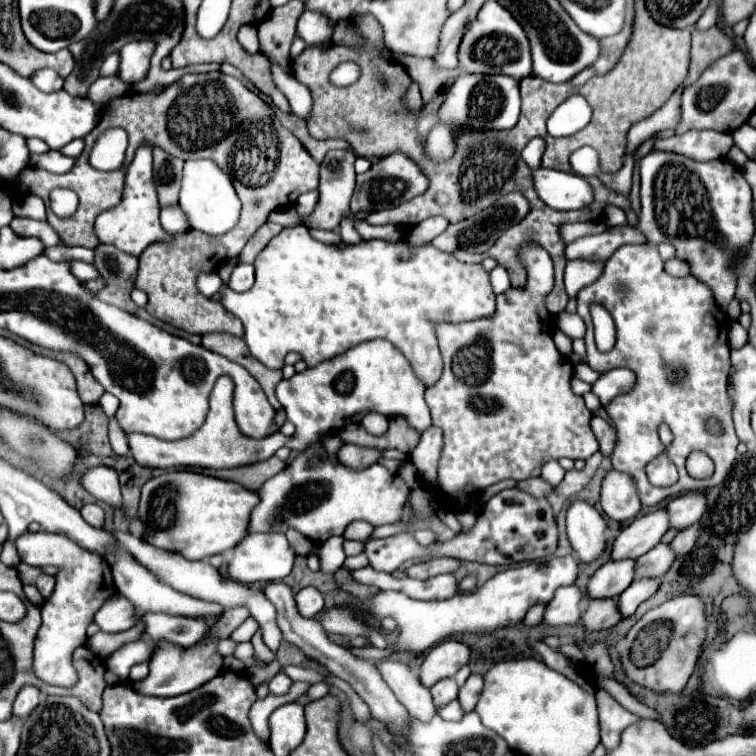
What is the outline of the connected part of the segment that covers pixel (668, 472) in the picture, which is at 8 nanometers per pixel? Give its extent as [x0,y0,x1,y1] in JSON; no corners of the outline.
[646,453,678,487]

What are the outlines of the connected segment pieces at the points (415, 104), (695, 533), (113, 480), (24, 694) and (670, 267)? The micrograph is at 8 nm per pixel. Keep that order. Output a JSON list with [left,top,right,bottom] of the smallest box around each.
[[406,83,422,111],[670,523,700,555],[80,467,124,509],[14,685,40,717],[666,259,690,277]]

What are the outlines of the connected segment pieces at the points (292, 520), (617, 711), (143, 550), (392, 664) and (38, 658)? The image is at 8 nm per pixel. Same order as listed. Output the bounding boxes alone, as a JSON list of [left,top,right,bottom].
[[250,443,410,543],[596,691,640,751],[112,533,282,651],[374,659,436,721],[16,531,116,687]]

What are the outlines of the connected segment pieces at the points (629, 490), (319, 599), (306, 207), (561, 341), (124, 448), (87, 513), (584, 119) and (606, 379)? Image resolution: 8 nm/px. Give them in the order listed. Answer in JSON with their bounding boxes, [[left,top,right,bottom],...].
[[602,471,642,521],[296,587,324,617],[296,189,318,215],[554,329,572,357],[110,417,130,455],[80,503,104,527],[548,94,590,137],[592,369,636,405]]

